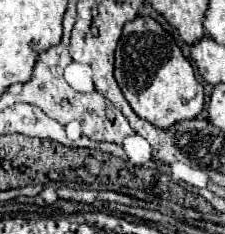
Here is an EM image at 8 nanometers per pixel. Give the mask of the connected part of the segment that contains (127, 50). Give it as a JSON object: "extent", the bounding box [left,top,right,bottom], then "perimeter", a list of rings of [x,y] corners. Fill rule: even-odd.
{"extent":[115,16,205,128],"perimeter":[[[137,16],[123,26],[123,36],[115,50],[115,80],[135,114],[159,128],[199,116],[205,104],[203,86],[197,82],[191,62],[181,54],[173,36],[153,18]]]}

